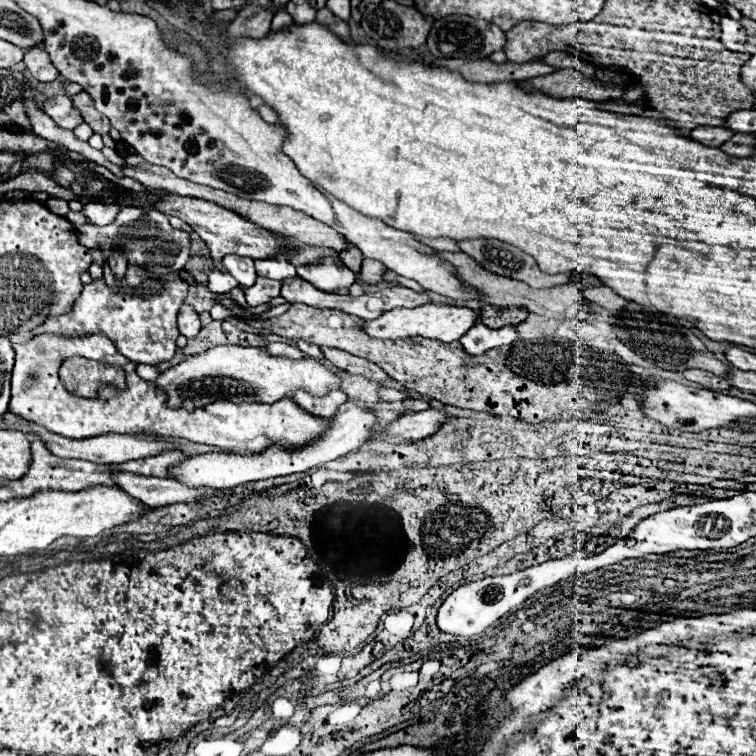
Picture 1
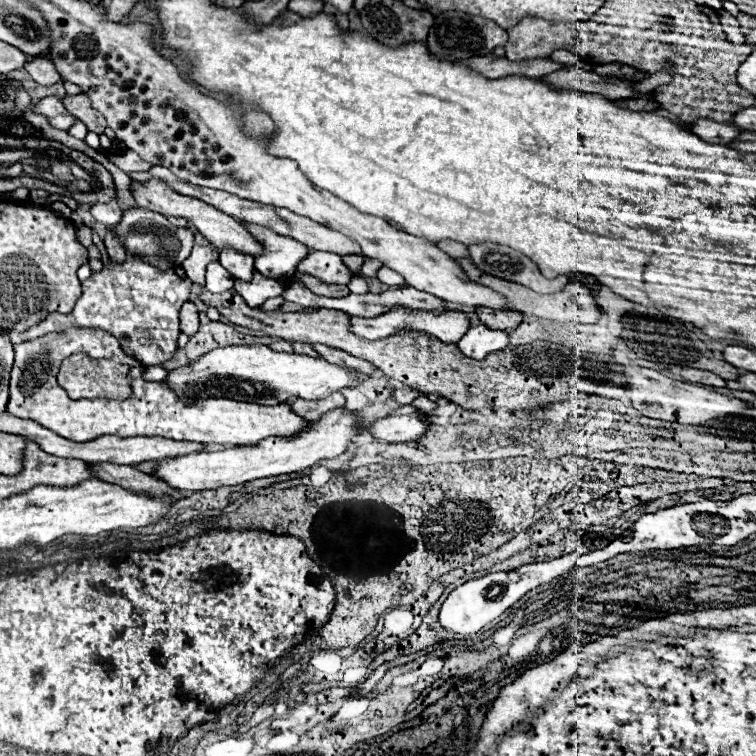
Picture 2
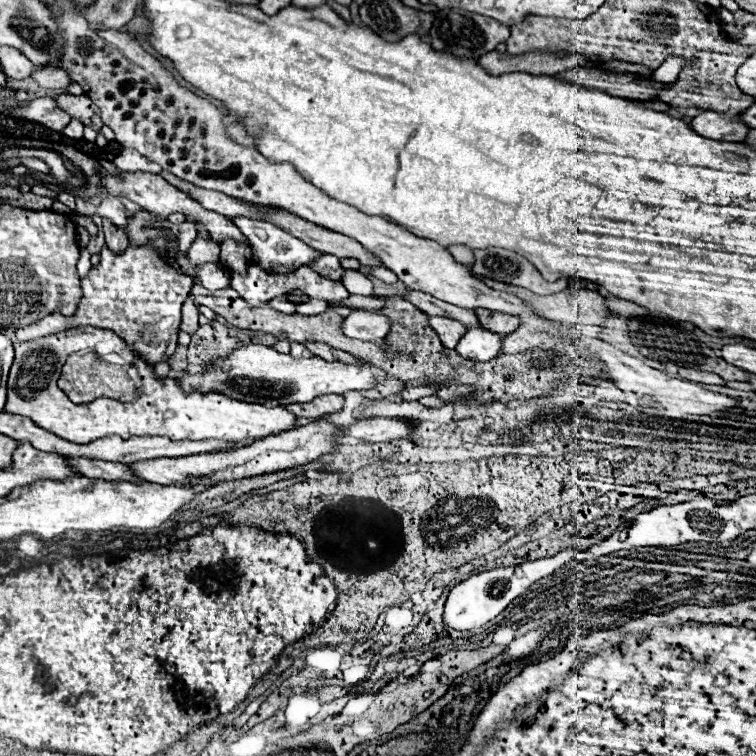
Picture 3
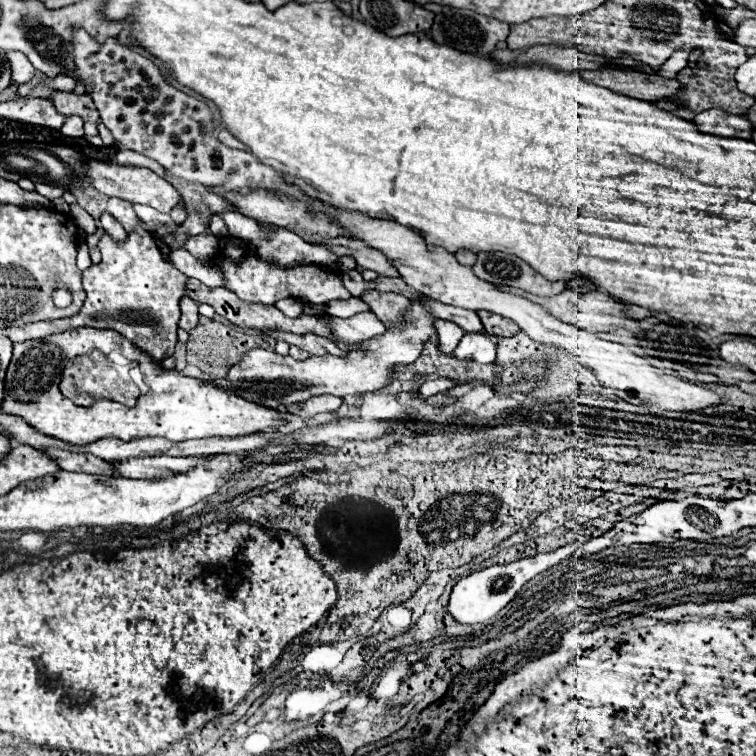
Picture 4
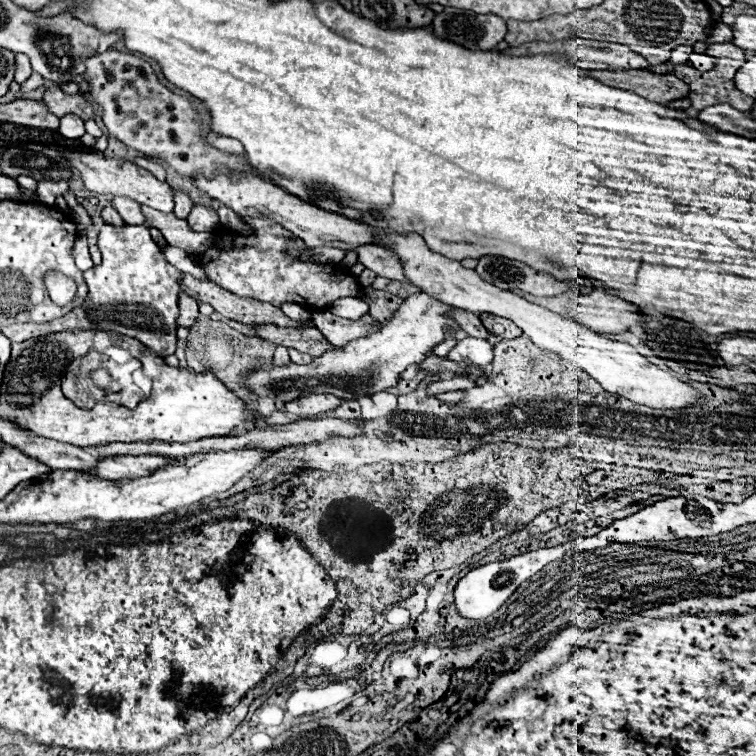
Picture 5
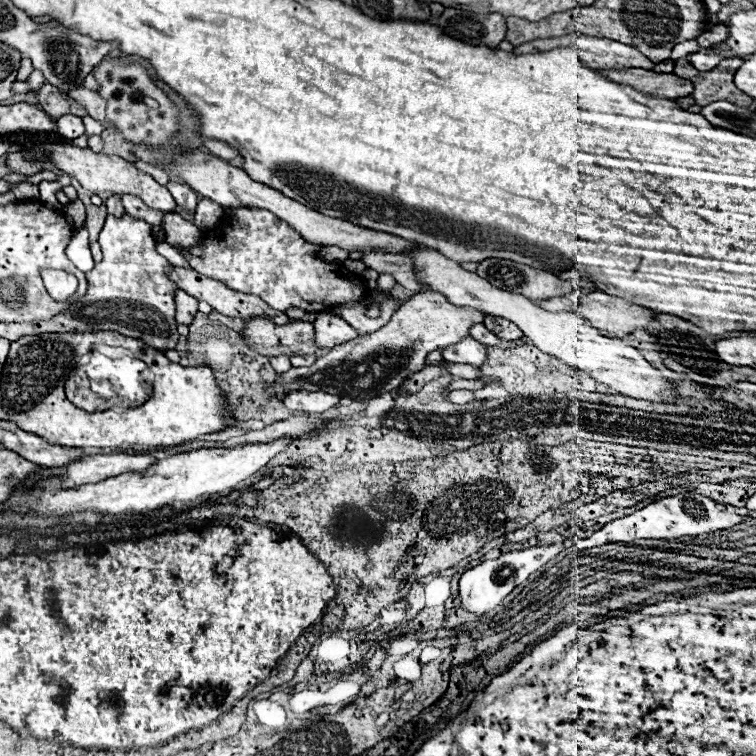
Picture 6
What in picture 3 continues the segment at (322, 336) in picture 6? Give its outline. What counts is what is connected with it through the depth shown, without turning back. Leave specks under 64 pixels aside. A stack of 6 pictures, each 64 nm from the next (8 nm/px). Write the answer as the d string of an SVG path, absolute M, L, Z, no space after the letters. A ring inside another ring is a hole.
M352 312L344 318L344 334L358 340L382 340L390 332L390 318L382 314Z

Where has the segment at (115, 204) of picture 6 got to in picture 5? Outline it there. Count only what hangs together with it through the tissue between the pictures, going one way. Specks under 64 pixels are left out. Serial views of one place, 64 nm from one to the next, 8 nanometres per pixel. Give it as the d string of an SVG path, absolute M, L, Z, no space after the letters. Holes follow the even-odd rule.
M108 204L108 206L102 210L102 220L104 220L104 224L110 224L110 226L114 226L114 228L122 228L122 226L124 226L122 218L118 216L118 212L114 212L112 204Z

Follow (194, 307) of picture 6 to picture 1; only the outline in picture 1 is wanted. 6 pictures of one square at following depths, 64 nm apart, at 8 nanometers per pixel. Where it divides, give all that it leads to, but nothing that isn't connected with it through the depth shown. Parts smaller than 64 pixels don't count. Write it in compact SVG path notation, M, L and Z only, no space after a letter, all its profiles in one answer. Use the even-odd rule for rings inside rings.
M182 306L180 308L180 314L178 314L178 328L180 328L180 334L186 336L186 338L194 338L198 336L200 332L200 318L198 314L194 312L192 306Z

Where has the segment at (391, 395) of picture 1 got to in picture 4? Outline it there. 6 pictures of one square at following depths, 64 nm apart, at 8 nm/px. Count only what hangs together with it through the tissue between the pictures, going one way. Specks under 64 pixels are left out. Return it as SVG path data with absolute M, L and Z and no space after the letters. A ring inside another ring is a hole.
M438 378L438 380L428 380L424 382L420 388L418 388L418 396L420 398L428 398L428 396L434 396L438 392L444 392L444 390L450 390L454 386L458 386L462 382L456 382L456 380L448 380L448 378Z

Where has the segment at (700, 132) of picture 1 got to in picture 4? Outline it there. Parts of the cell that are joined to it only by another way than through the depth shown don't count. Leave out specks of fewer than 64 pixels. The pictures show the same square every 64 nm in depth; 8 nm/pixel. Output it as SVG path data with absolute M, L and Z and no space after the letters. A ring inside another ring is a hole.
M710 108L706 112L696 114L694 124L698 124L700 132L710 132L712 136L726 136L726 138L750 140L754 130L754 126L746 120L746 116L730 114L720 108Z

